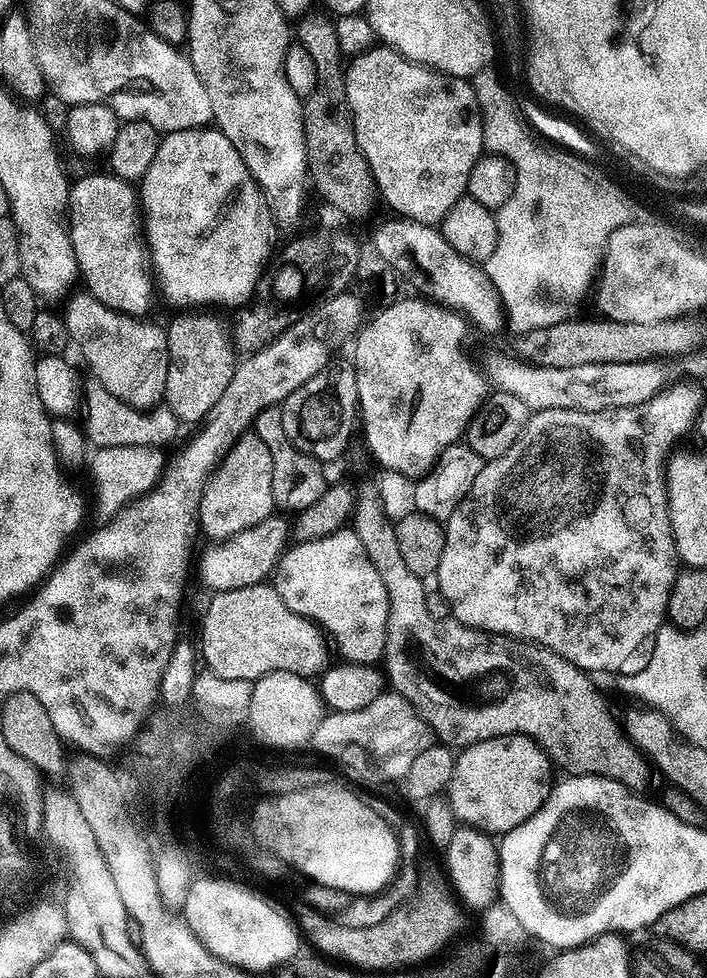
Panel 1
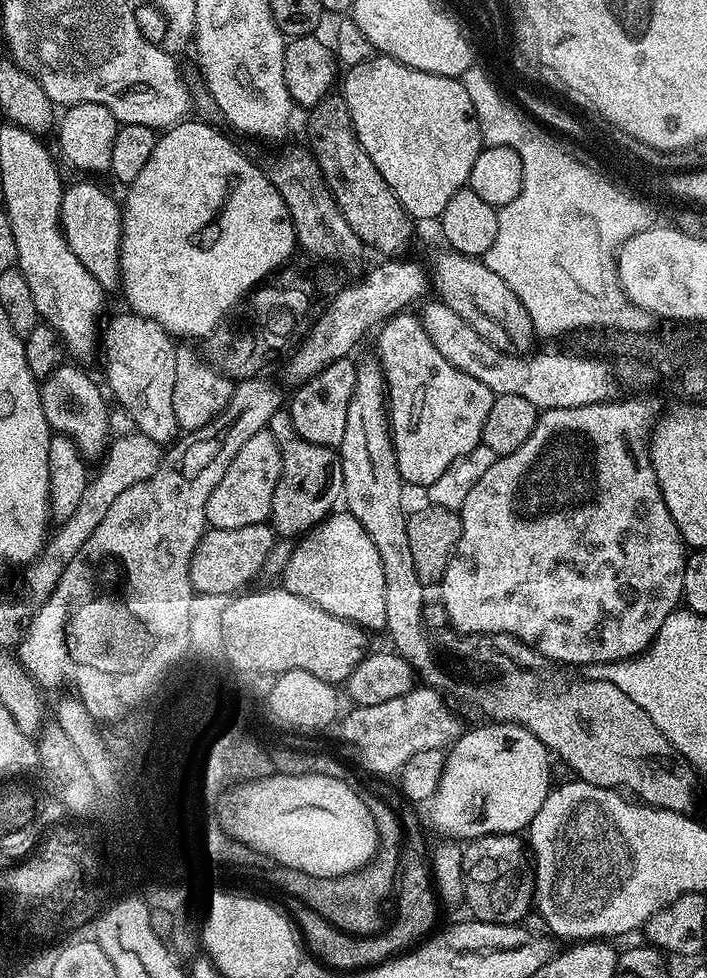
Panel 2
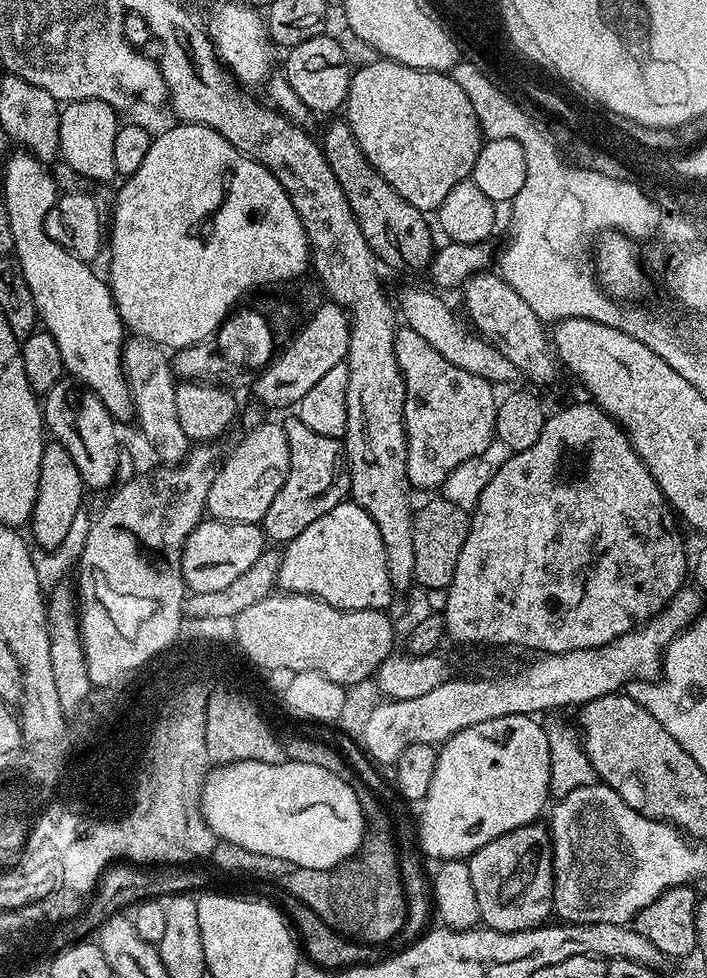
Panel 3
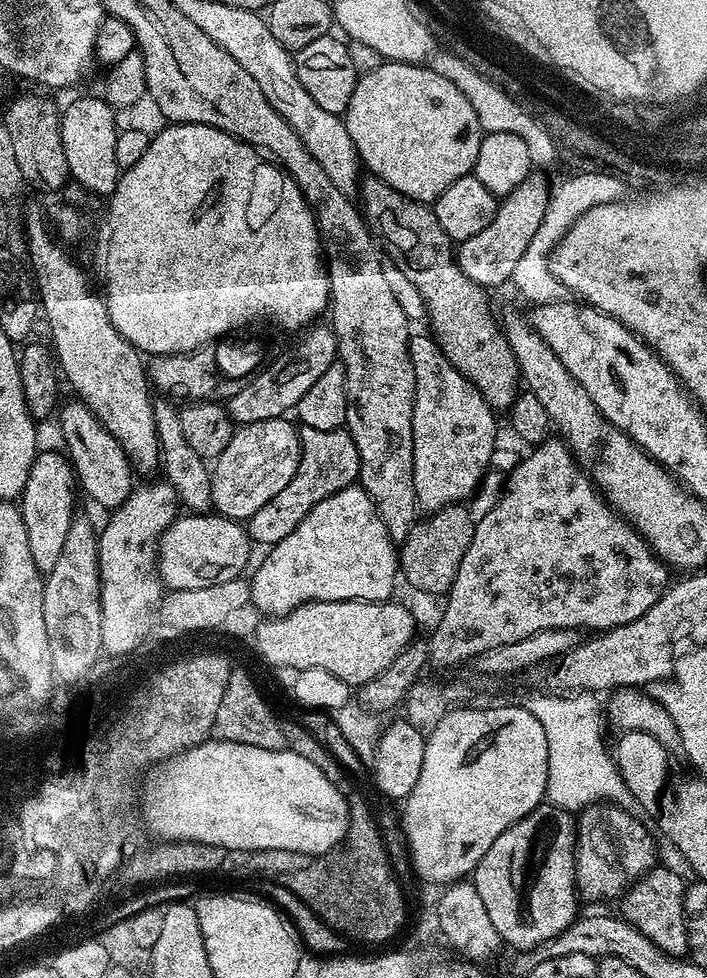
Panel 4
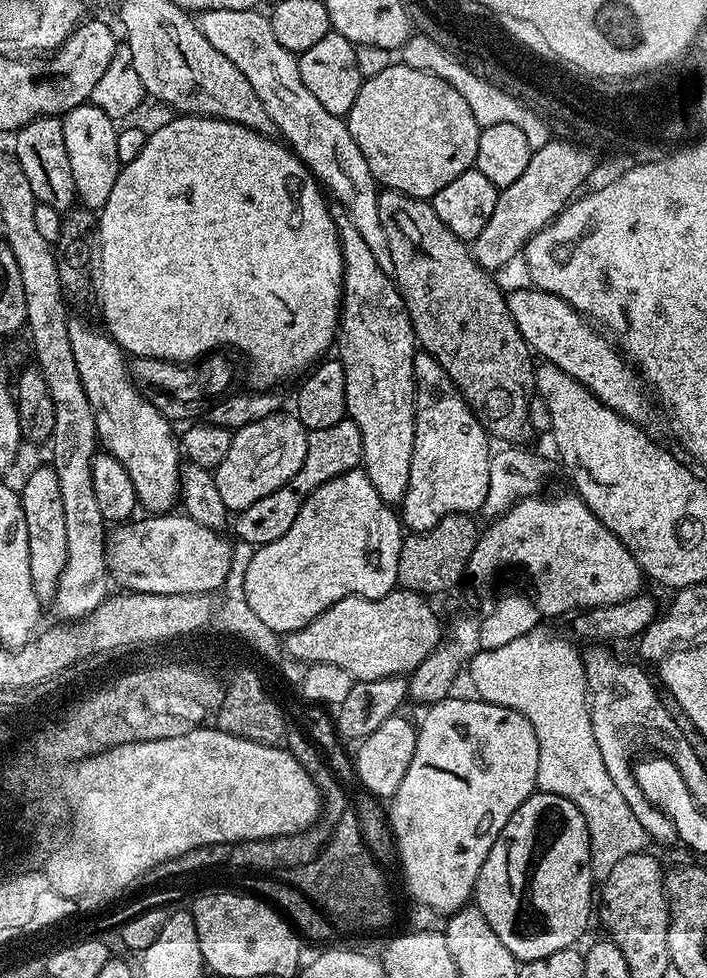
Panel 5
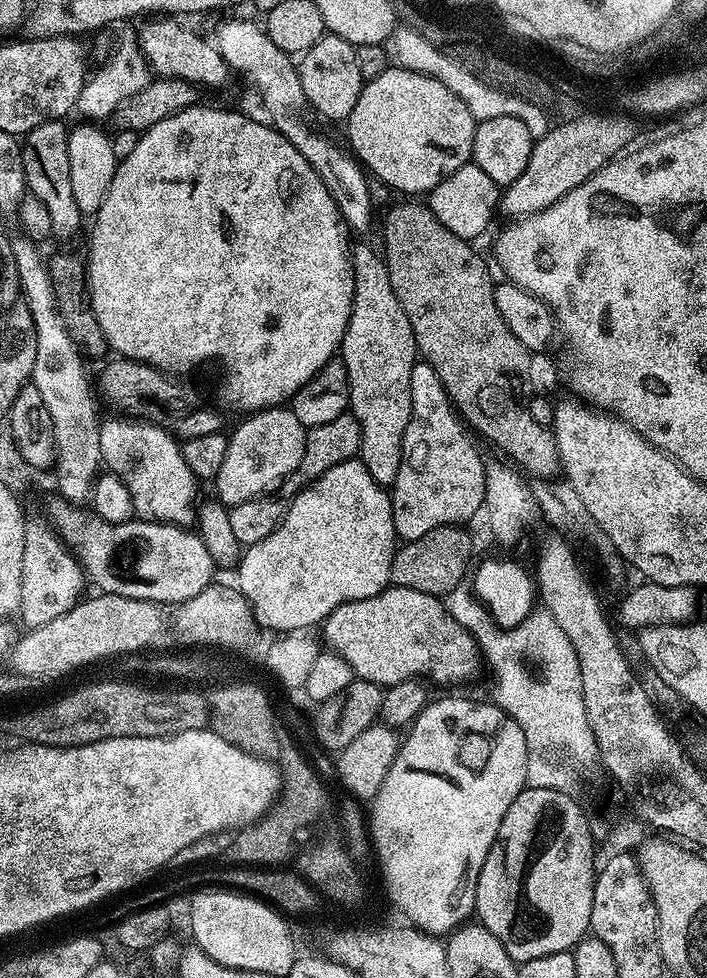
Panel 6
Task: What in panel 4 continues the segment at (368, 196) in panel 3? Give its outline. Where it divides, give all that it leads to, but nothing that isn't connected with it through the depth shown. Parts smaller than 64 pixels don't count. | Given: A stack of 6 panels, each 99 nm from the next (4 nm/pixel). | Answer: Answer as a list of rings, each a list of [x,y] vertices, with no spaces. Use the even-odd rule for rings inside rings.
[[[373,175],[359,185],[358,200],[365,221],[376,220],[374,232],[383,251],[418,290],[424,303],[426,324],[432,327],[430,335],[444,357],[479,390],[490,407],[494,410],[511,409],[521,383],[520,367],[497,317],[495,320],[488,309],[489,293],[460,272],[456,265],[454,242],[446,230],[438,226],[435,211],[427,203],[395,192]]]

